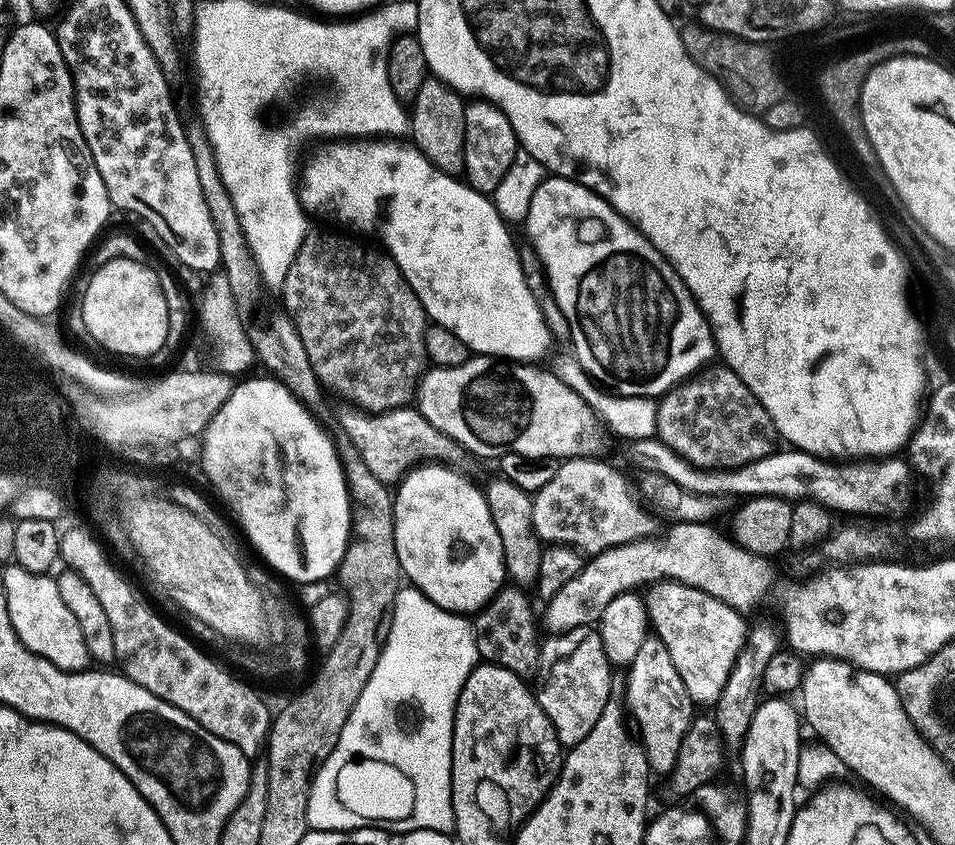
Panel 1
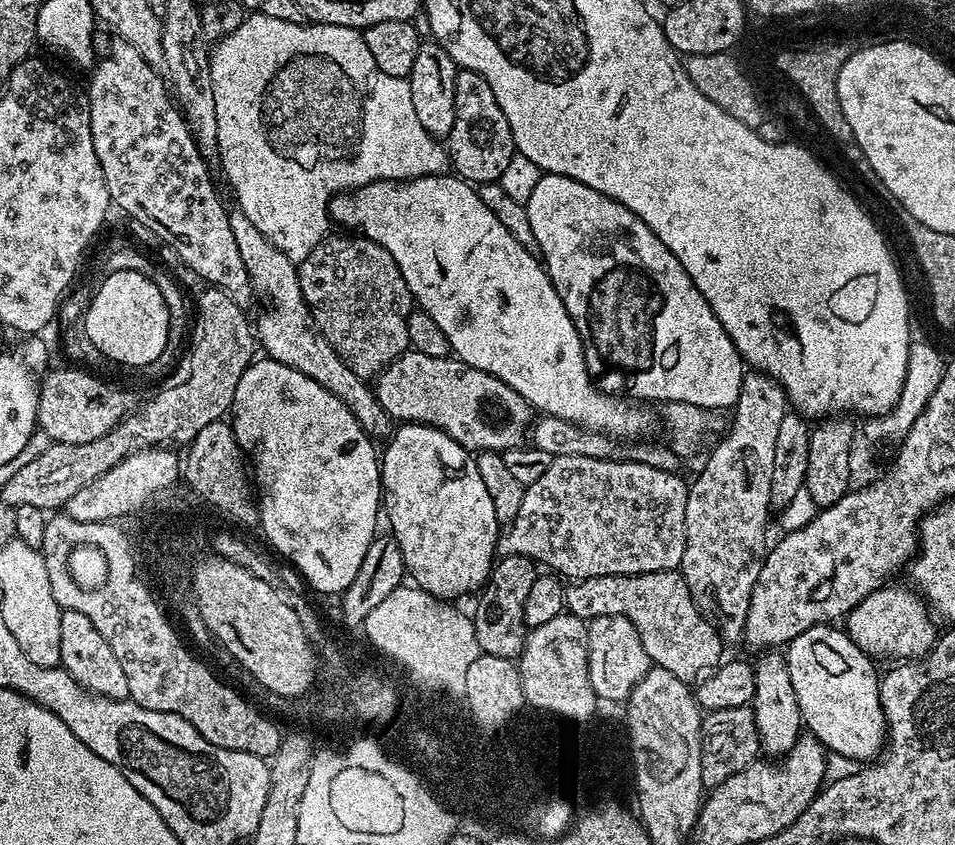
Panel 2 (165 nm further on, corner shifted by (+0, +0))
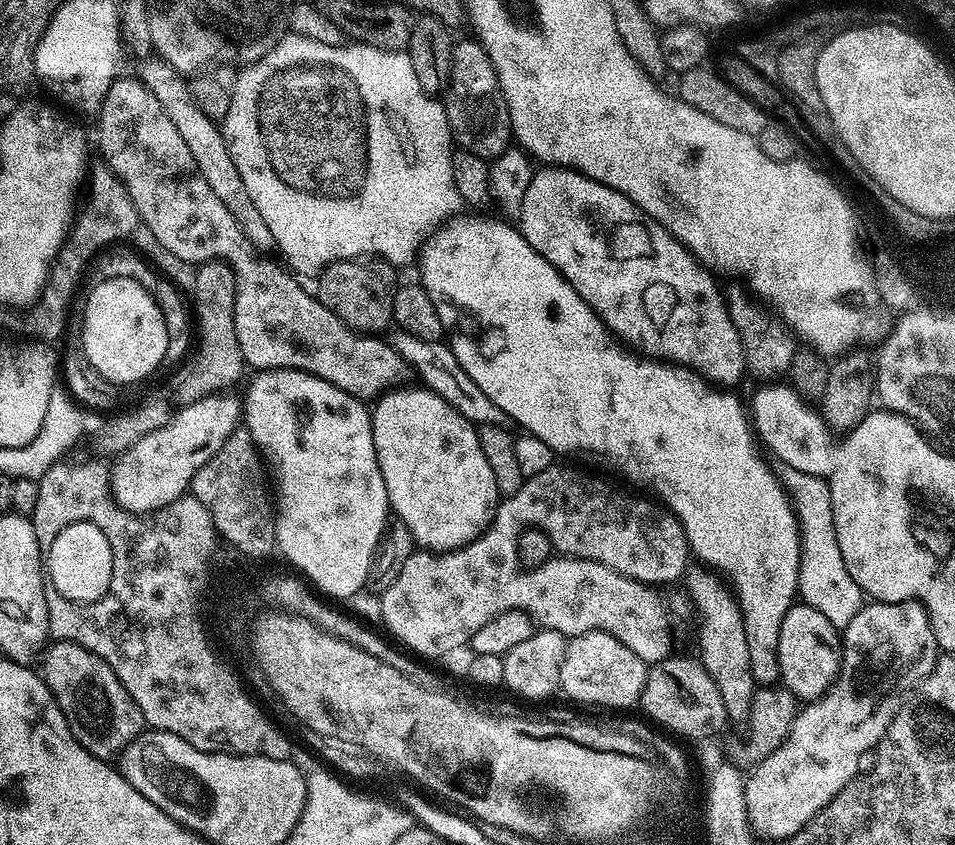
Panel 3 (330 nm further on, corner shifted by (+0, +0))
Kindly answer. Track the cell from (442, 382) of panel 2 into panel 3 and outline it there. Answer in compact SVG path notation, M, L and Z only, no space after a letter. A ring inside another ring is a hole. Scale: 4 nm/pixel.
M140 79L113 80L100 107L98 119L100 125L96 128L96 140L104 155L101 156L103 163L124 184L124 189L134 202L136 213L140 215L140 223L148 226L162 246L166 246L170 254L176 254L178 258L191 262L215 258L232 267L236 279L234 330L238 334L238 346L249 369L299 368L301 372L308 372L311 376L338 386L338 390L361 402L375 401L389 390L403 385L400 383L404 375L409 375L410 369L387 339L380 340L384 338L352 331L311 291L308 290L308 293L306 289L300 288L301 281L287 267L260 257L263 255L258 254L246 234L242 234L236 225L234 214L222 206L214 190L210 190L210 182L200 176L198 166L190 154L190 146L182 142L174 122L166 118L162 106L158 106L158 98L146 90Z

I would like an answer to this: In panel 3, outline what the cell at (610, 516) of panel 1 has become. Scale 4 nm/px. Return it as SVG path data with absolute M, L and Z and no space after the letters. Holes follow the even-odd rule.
M553 466L527 477L518 494L503 497L499 504L511 517L515 540L525 530L536 528L548 535L559 555L607 564L626 578L661 586L685 575L690 549L680 519L652 500L619 492L604 480L589 481L587 474L576 468Z

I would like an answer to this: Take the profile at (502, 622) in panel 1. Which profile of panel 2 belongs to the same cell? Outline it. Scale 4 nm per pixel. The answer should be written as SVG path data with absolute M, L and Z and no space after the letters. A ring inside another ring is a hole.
M500 556L493 563L492 575L479 593L476 616L471 617L483 655L515 661L524 653L530 631L524 622L524 603L530 598L530 586L534 586L537 575L538 565L528 556Z

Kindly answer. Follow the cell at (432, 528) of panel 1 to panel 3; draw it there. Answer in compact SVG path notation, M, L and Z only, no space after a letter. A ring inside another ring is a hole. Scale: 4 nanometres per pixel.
M423 386L415 387L409 392L390 390L375 401L376 409L373 407L370 412L374 450L395 519L406 525L421 549L435 554L455 552L484 535L494 519L498 503L494 473L490 471L490 462L486 462L486 454L482 454L477 425L458 414L438 394Z

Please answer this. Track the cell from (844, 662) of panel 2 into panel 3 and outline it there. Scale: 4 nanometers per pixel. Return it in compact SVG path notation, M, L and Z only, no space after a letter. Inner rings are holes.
M793 603L786 618L782 618L782 630L778 634L778 666L783 687L804 702L821 699L840 674L841 651L838 629L808 604Z

